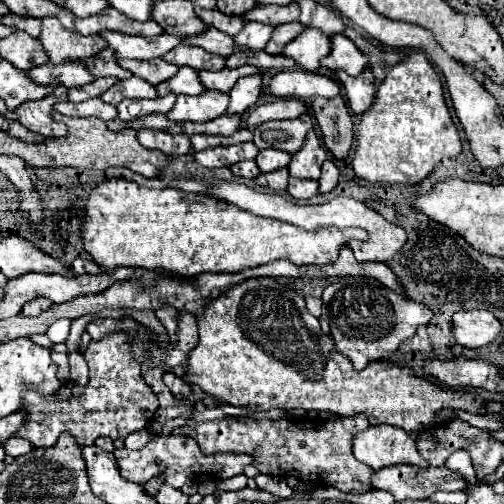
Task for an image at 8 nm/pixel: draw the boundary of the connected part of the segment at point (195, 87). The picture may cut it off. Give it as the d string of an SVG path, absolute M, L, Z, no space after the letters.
M182 66L178 76L166 80L164 84L158 84L158 94L166 96L170 92L174 94L192 94L192 96L200 96L202 92L206 92L206 88L202 88L202 82L198 80L198 72L190 66Z

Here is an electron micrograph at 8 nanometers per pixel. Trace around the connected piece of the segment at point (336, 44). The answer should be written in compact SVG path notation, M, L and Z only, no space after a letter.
M344 34L332 36L332 54L322 58L322 66L330 70L344 70L350 76L358 76L368 68L368 56L362 54L352 40Z

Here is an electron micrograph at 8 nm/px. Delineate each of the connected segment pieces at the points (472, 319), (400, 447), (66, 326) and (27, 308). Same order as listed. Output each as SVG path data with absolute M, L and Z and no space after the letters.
M464 310L452 316L454 338L464 348L482 348L490 344L500 330L500 322L486 310Z
M386 424L370 426L364 432L360 432L358 436L354 436L354 456L362 464L370 466L372 470L378 470L378 468L384 468L384 466L396 466L396 464L420 464L420 466L426 466L426 460L416 450L414 438L408 432L404 432L402 428L386 426Z
M62 318L62 320L56 320L54 324L50 324L50 328L46 330L46 336L52 342L64 342L68 338L68 330L70 330L70 320Z
M34 298L34 300L30 300L30 302L24 304L22 314L24 314L24 316L40 316L40 314L46 312L50 306L52 306L50 300L46 300L46 298Z

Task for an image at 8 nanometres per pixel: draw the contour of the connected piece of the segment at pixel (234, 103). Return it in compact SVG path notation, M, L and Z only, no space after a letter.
M246 76L236 82L236 86L230 90L230 106L228 114L242 114L246 108L254 106L262 94L262 76Z

